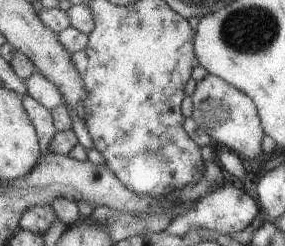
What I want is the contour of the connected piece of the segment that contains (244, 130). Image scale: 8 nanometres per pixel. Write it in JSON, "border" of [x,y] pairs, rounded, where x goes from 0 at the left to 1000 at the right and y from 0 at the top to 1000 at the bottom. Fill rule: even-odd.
{"border":[[[726,301],[688,333],[684,366],[667,390],[677,415],[670,480],[698,528],[712,528],[737,561],[747,593],[768,593],[818,618],[835,642],[888,646],[916,618],[916,573],[930,541],[902,472],[888,411],[846,370],[789,337],[754,305]]]}

